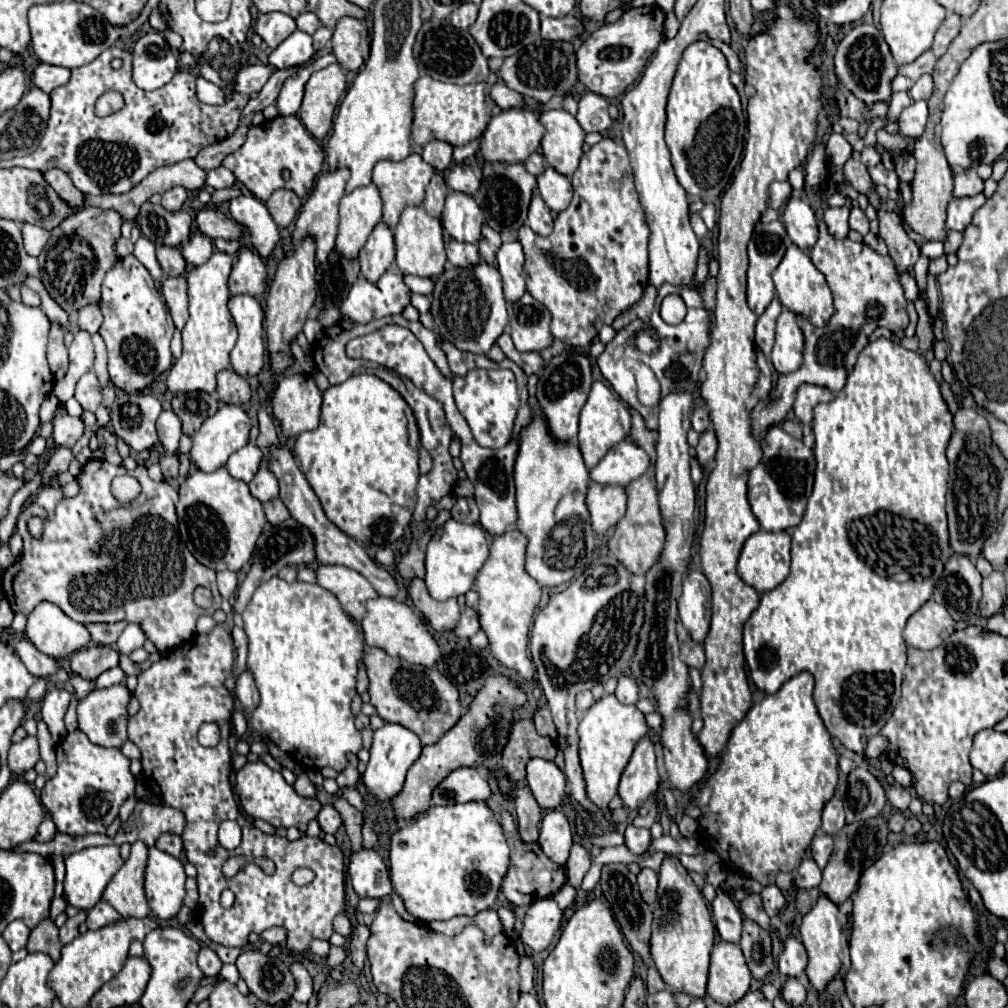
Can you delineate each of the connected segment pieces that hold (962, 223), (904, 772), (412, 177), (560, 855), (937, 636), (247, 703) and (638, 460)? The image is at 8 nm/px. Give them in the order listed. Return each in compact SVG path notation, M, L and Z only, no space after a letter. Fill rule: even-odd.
M969 196L969 198L953 198L947 208L947 228L963 232L973 218L973 212L985 204L985 196Z
M893 766L892 776L894 781L905 788L911 788L913 786L913 777L911 773L903 766Z
M411 154L403 162L383 160L373 168L373 184L379 188L379 194L381 194L381 200L383 200L383 222L391 230L395 228L405 206L421 206L423 204L425 188L427 188L433 174L435 174L435 170L429 164L425 164L419 154Z
M551 810L543 822L541 822L541 832L539 832L539 846L543 852L557 864L565 864L569 858L569 850L573 844L573 834L569 820L565 818L563 812Z
M931 598L907 620L903 638L909 646L921 650L933 650L941 646L951 636L953 630L955 630L955 622L945 610L945 606L937 604Z
M245 668L239 678L237 678L237 688L235 688L235 694L239 698L239 702L247 708L247 710L253 710L259 702L259 692L255 688L255 678L251 676L249 668Z
M631 438L615 444L609 454L591 470L591 480L601 484L627 486L631 480L637 480L649 468L647 452L637 446Z

